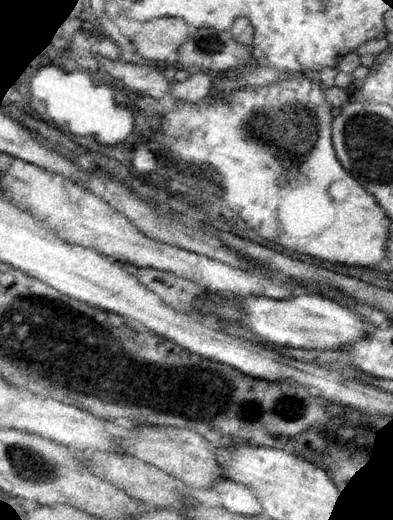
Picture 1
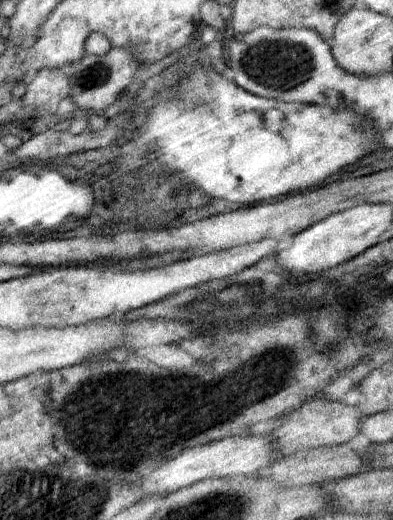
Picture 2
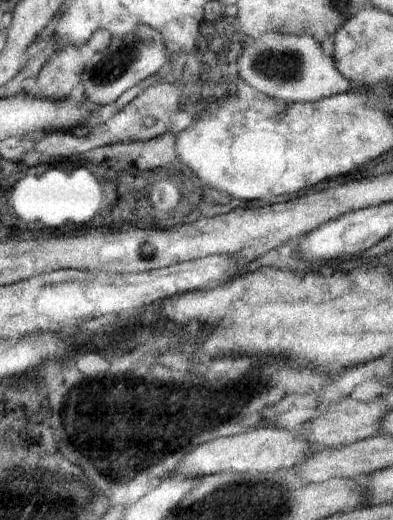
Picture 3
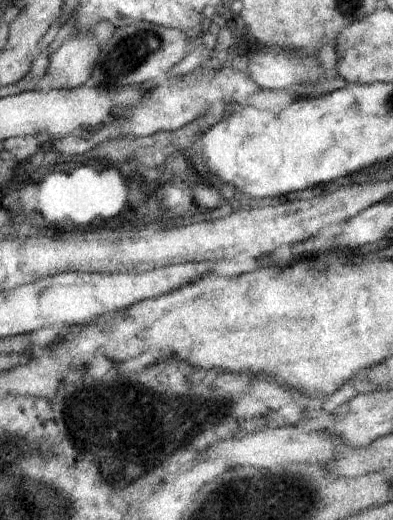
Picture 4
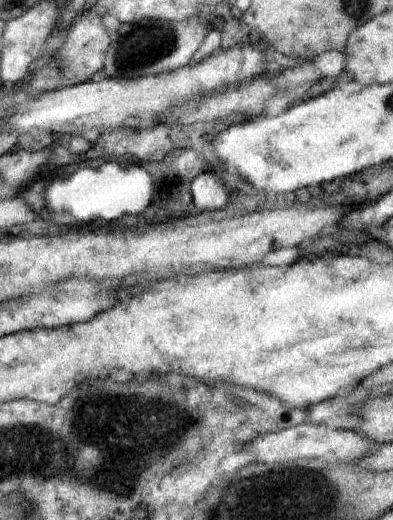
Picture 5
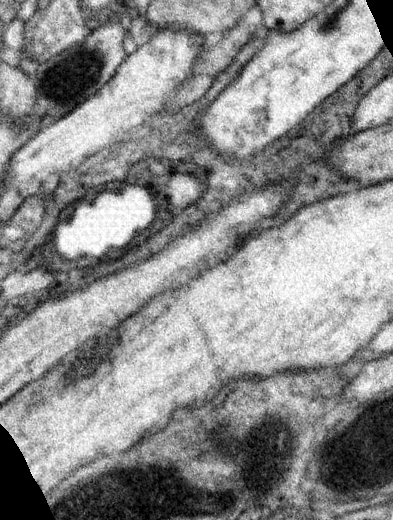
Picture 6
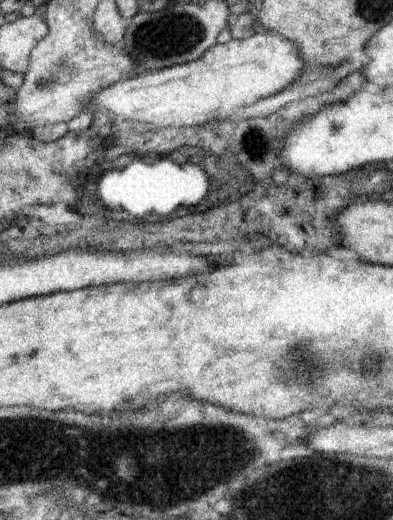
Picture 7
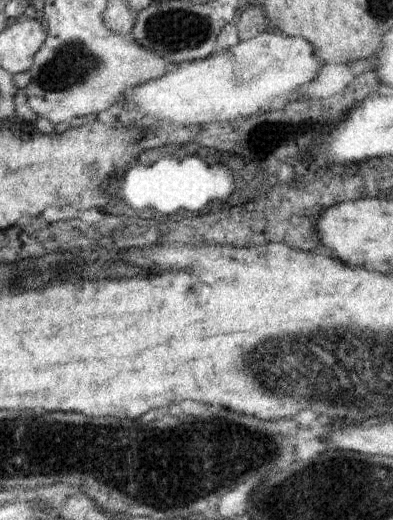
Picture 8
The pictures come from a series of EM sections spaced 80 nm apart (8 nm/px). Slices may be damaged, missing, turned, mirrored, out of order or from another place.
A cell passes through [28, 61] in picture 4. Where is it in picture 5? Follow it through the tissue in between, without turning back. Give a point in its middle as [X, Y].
[23, 39]

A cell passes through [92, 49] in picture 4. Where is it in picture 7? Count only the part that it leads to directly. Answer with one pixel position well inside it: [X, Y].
[108, 23]

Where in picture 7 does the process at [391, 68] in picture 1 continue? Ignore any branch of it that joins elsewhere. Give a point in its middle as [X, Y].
[331, 1]

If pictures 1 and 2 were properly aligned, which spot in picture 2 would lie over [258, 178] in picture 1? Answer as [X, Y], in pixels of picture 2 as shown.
[198, 158]

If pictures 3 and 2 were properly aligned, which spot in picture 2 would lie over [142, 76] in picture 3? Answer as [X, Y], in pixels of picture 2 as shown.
[142, 76]

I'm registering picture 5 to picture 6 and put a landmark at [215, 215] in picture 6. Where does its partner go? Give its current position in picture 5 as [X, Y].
[231, 226]

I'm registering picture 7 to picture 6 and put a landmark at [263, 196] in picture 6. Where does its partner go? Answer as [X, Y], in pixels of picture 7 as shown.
[283, 228]

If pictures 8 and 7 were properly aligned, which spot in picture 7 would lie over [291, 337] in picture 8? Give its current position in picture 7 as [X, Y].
[291, 337]

